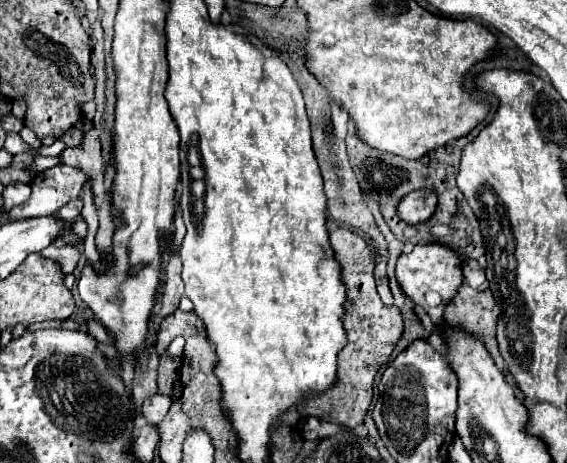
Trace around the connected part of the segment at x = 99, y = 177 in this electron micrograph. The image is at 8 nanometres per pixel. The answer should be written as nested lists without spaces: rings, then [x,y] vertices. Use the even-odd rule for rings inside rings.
[[[94,127],[85,131],[85,139],[79,147],[67,147],[63,153],[63,163],[81,167],[89,179],[93,179],[95,195],[105,193],[105,163],[101,155],[100,130]]]

